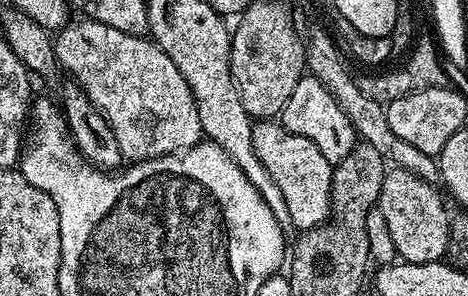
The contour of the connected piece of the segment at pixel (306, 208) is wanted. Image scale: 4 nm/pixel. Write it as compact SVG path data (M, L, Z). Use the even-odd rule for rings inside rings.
M259 120L252 128L253 149L257 160L269 172L273 184L285 199L289 208L289 223L299 232L321 226L331 216L330 186L333 164L321 156L321 148L313 140L305 140L299 134L291 134L279 120Z

